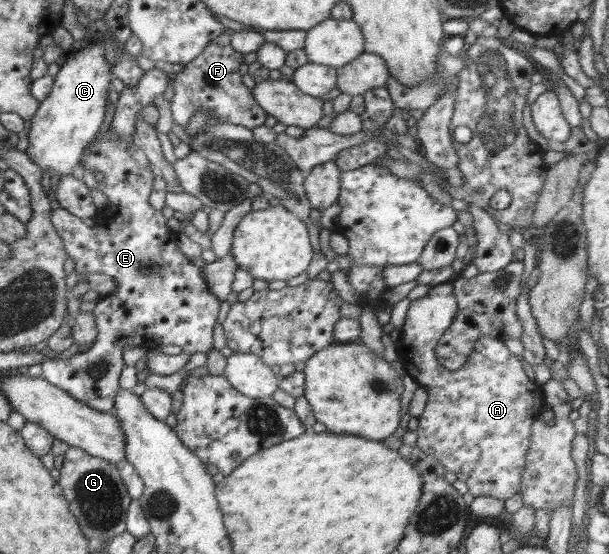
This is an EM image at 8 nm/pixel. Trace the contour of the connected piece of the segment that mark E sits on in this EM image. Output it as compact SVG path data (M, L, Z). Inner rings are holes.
M112 127L106 132L98 132L92 144L82 152L81 166L94 174L98 189L108 198L110 208L112 208L111 203L116 204L118 212L114 214L114 218L106 220L106 224L86 226L77 216L59 207L51 211L51 222L64 241L64 249L68 257L75 261L74 270L78 272L79 280L87 280L90 273L104 273L113 277L116 289L114 293L101 298L91 312L97 324L98 336L90 349L78 352L68 359L44 359L41 364L43 372L41 377L66 391L74 399L94 409L108 412L113 410L114 398L121 388L118 380L122 369L126 366L122 359L124 348L140 346L153 350L160 344L173 344L180 346L182 351L191 355L196 352L208 353L213 348L214 325L217 323L222 302L208 288L206 279L202 277L204 274L202 267L194 265L178 247L178 234L168 228L162 211L154 208L154 205L148 201L156 176L148 157L140 145L134 142L134 138L130 145L122 145L118 135L112 131Z

